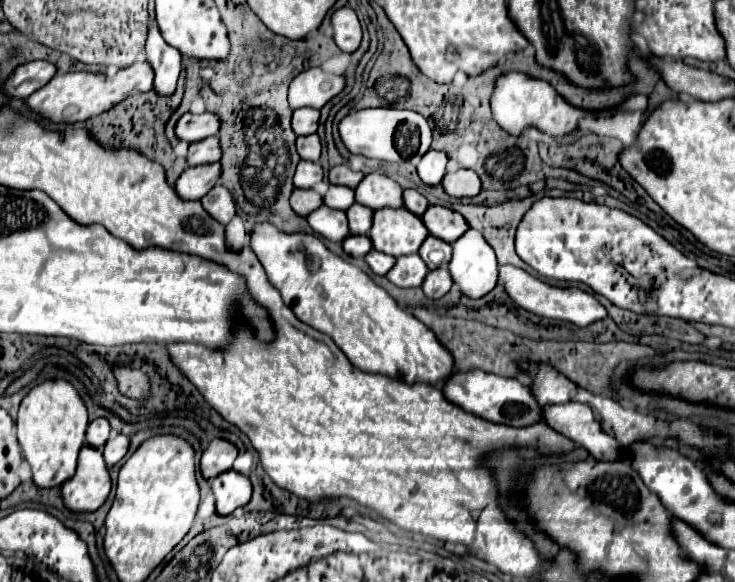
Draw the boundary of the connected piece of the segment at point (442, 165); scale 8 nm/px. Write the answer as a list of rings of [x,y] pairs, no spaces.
[[[428,150],[420,164],[418,164],[418,174],[420,174],[420,180],[428,186],[436,186],[442,182],[444,174],[446,174],[446,162],[448,162],[448,156],[446,152],[440,152],[440,150]]]

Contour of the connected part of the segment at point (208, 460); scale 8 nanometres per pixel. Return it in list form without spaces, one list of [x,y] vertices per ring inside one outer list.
[[[212,440],[208,448],[202,452],[200,460],[200,472],[204,480],[212,480],[214,476],[230,470],[236,456],[238,456],[236,446],[232,446],[226,440]]]

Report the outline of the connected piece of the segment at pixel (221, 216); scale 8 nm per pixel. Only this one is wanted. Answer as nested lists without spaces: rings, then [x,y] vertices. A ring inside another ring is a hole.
[[[214,186],[202,200],[202,206],[204,210],[214,218],[218,220],[220,224],[228,224],[236,212],[236,206],[234,206],[234,200],[232,200],[232,194],[224,188],[224,186]]]

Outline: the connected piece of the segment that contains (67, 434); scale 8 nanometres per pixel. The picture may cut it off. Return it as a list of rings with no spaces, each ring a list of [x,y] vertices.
[[[48,380],[32,388],[20,404],[18,442],[32,468],[32,480],[38,488],[60,488],[76,472],[76,458],[84,446],[88,412],[76,388],[64,380]]]

